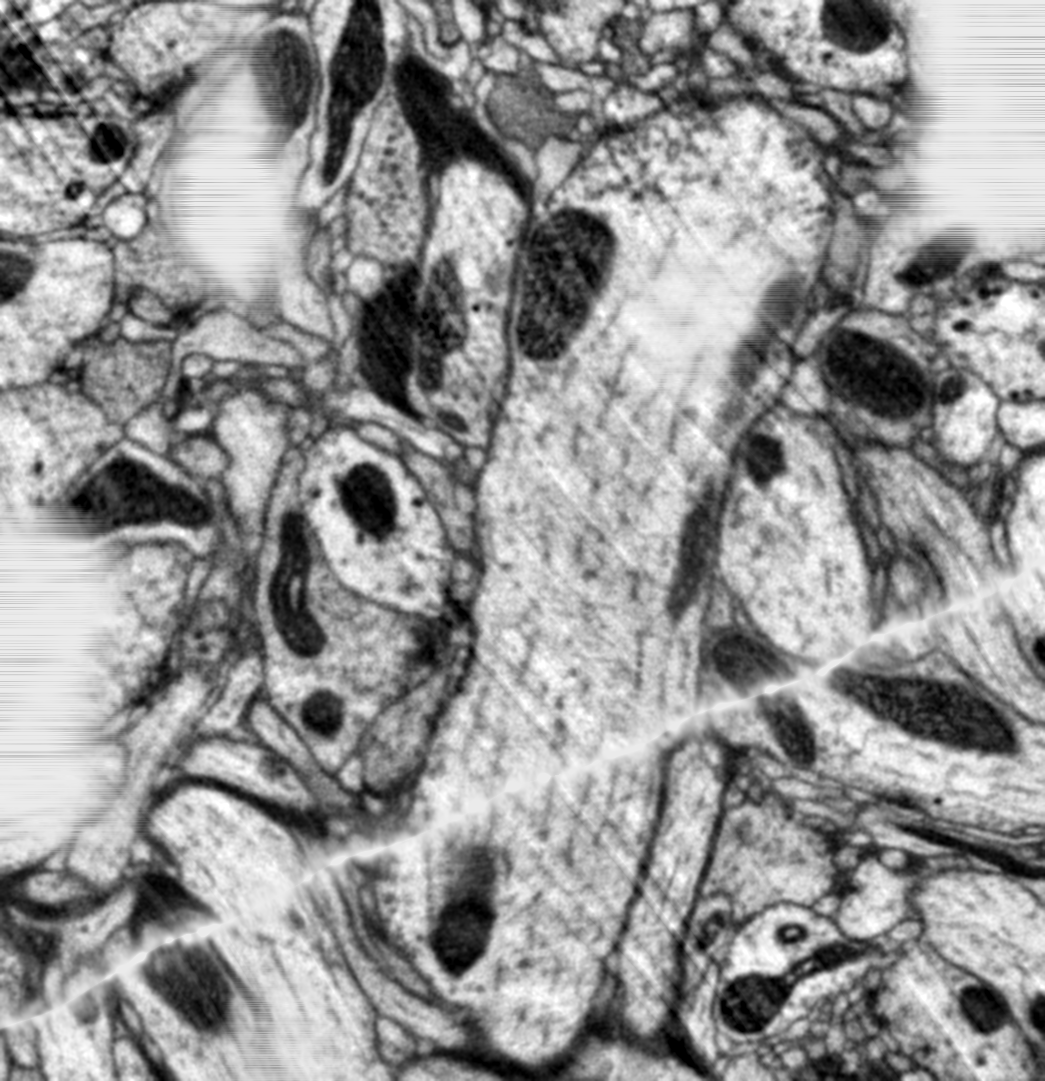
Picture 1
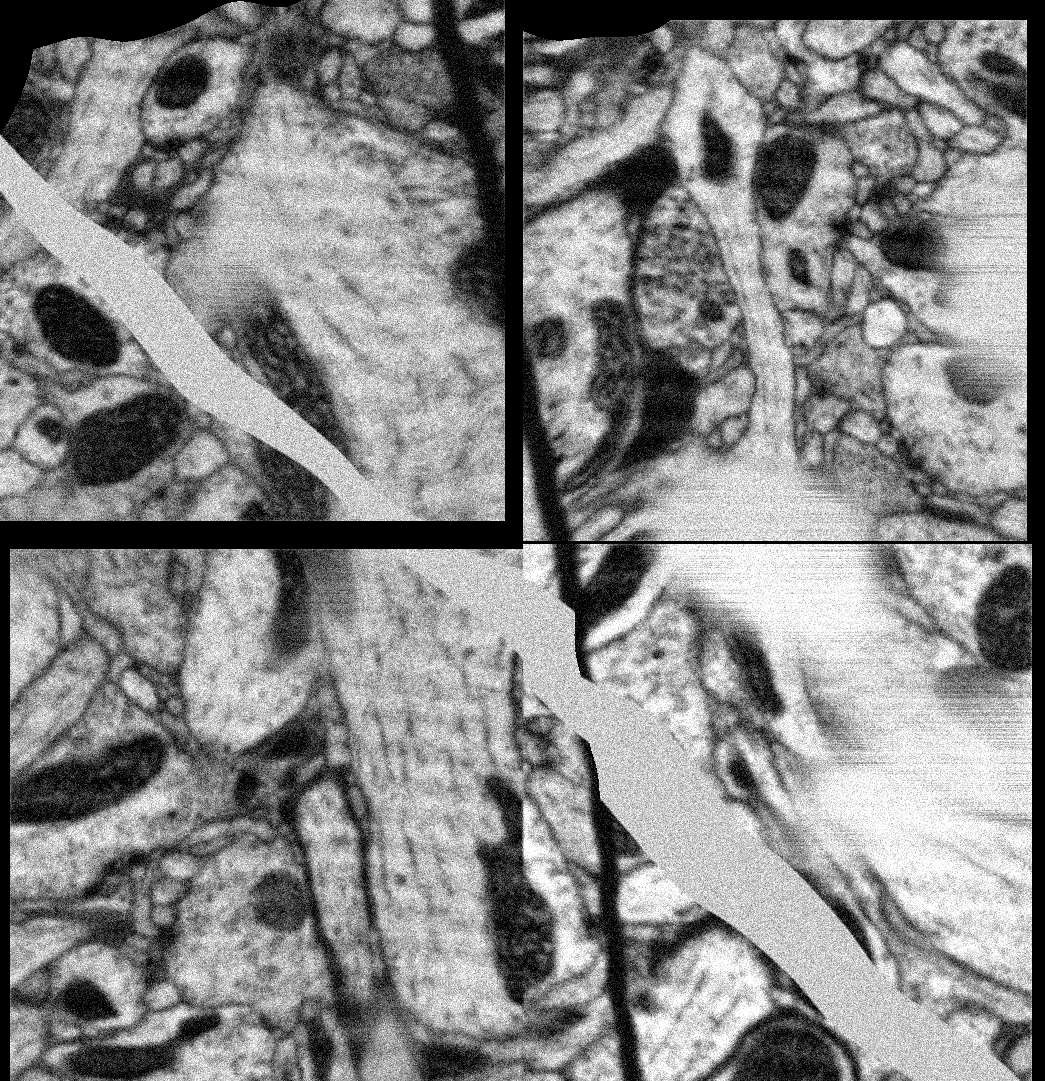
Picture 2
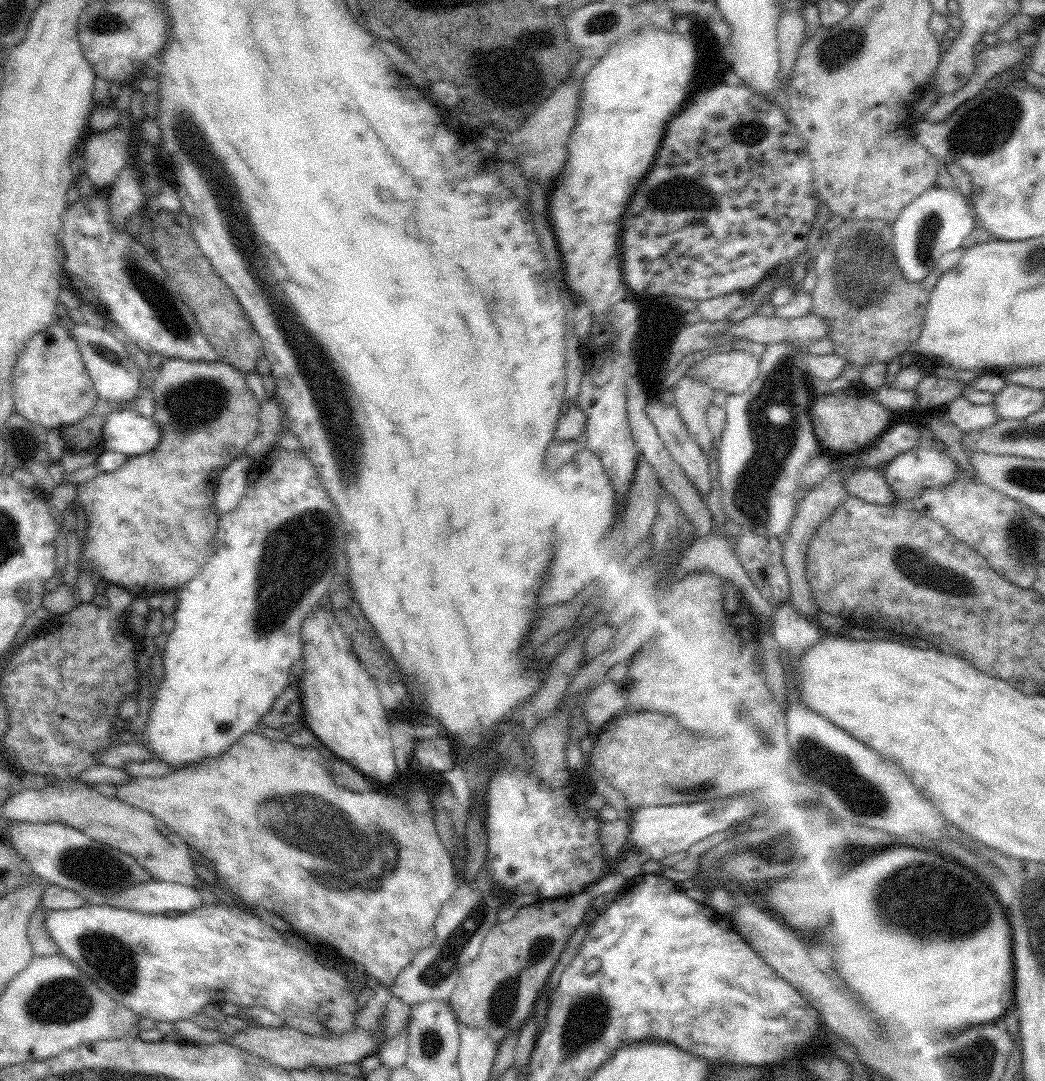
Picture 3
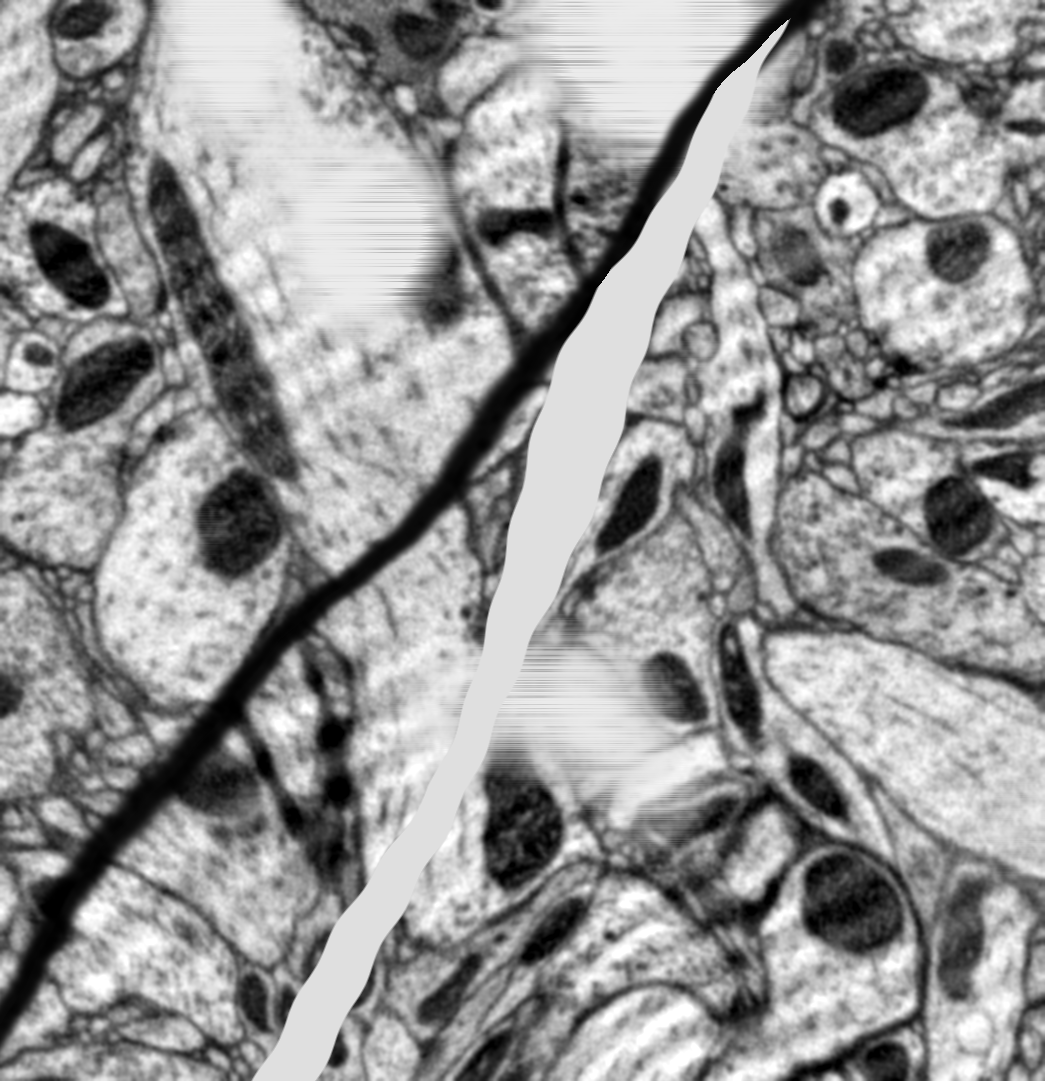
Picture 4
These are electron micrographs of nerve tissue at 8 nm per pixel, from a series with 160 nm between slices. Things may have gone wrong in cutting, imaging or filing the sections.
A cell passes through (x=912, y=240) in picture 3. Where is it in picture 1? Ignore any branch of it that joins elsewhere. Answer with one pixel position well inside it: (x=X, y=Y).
(x=124, y=217)

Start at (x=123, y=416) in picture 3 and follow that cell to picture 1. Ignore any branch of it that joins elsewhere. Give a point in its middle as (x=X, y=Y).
(x=1025, y=425)

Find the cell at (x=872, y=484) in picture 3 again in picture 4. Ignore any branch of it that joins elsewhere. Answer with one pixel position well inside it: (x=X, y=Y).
(x=843, y=478)

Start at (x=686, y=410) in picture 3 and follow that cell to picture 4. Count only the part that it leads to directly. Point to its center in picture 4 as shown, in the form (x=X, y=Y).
(x=679, y=312)

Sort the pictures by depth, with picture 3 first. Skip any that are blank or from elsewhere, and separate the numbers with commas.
3, 4, 2, 1

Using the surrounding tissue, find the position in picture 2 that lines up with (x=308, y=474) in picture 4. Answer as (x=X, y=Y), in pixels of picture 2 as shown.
(x=356, y=574)

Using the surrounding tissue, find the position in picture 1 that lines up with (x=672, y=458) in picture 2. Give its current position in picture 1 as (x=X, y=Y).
(x=362, y=394)

